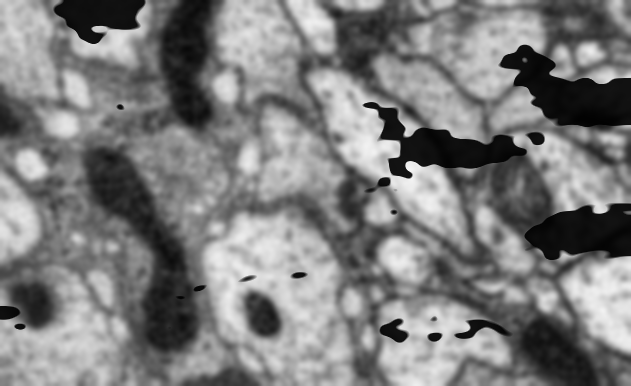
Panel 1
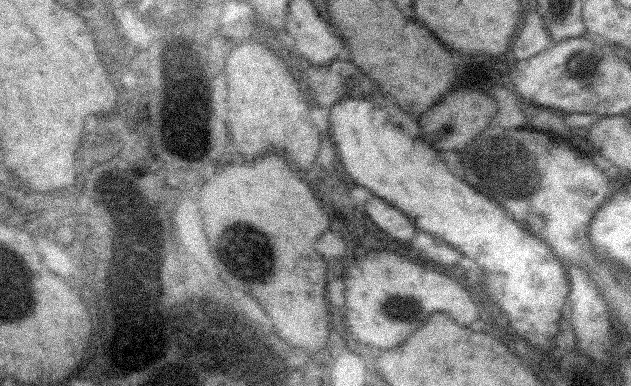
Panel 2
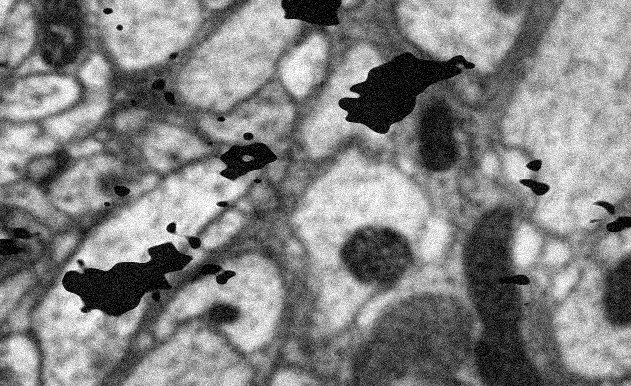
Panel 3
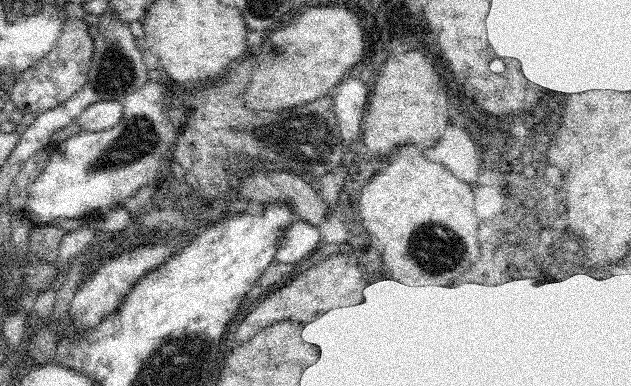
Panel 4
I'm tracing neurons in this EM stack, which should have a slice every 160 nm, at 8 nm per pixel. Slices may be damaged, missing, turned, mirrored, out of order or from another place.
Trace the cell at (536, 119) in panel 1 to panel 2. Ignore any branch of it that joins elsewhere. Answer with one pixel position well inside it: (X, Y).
(453, 122)

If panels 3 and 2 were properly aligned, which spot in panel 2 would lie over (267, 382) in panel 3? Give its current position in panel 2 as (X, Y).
(357, 365)

